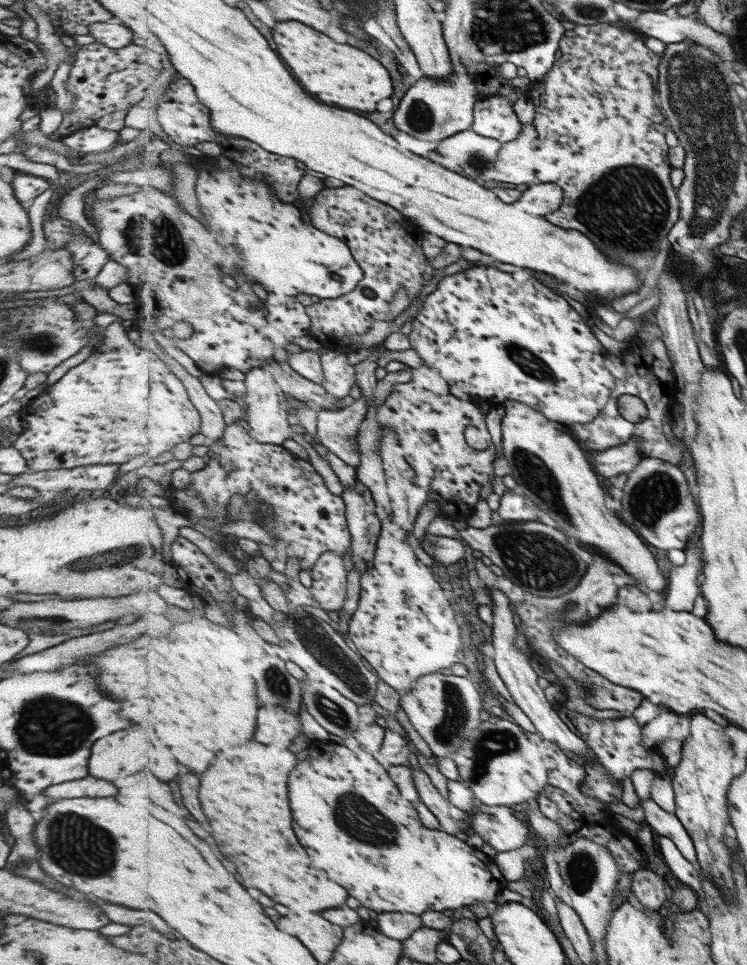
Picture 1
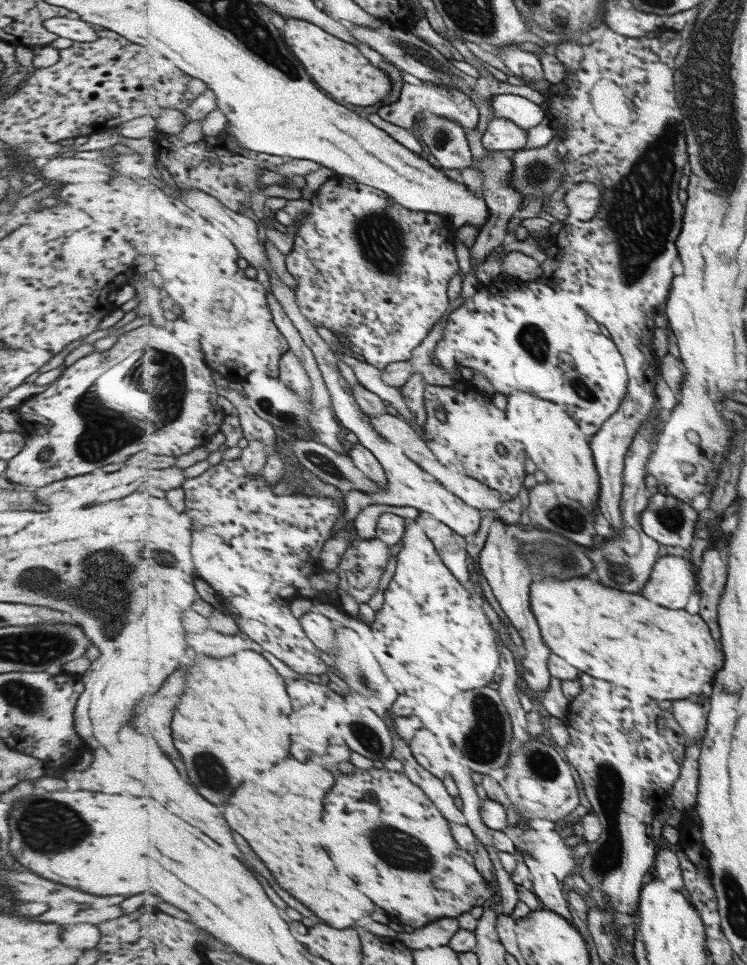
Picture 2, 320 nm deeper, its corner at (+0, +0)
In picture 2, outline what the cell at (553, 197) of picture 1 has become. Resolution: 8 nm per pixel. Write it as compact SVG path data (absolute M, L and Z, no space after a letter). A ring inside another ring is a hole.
M593 183L568 185L564 203L575 218L593 220L603 205L603 191Z

